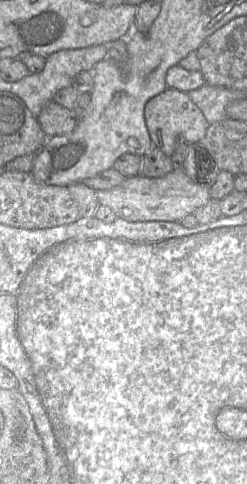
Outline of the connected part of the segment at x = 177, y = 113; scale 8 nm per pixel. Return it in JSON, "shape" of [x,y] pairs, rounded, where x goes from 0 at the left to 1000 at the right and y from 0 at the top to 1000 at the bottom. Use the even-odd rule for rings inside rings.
{"shape":[[[676,182],[664,190],[603,207],[587,217],[583,242],[623,304],[684,324],[725,295],[806,295],[850,258],[761,194],[704,182]]]}

